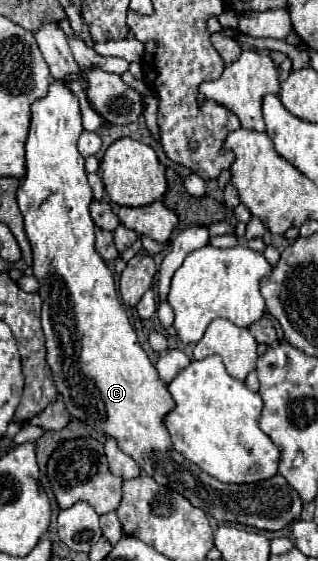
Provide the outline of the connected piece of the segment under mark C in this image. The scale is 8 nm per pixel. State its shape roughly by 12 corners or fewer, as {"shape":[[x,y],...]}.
{"shape":[[54,79],[16,191],[46,361],[72,417],[216,521],[300,519],[282,475],[190,463],[94,249],[84,131]]}

